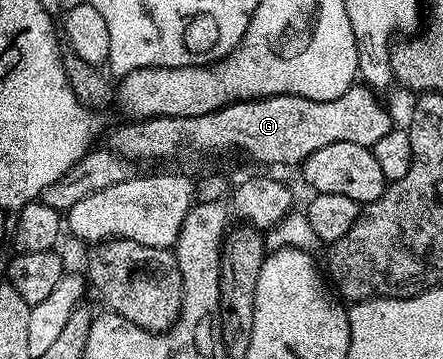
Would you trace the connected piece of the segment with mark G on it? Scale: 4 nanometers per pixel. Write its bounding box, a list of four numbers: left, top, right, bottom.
[106,86,393,165]

